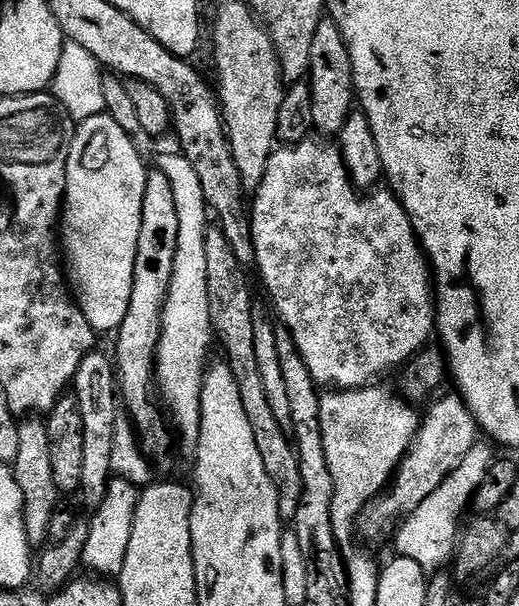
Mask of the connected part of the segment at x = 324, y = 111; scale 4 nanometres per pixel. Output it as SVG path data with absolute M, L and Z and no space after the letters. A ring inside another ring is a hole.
M324 19L316 27L316 36L312 39L312 55L308 84L312 91L312 119L314 129L322 135L337 135L344 127L348 115L355 108L354 72L352 59L348 55L348 47L344 43L344 35L340 27L329 19Z

